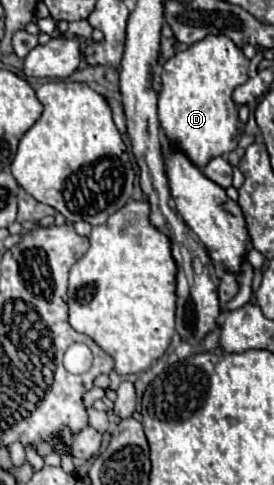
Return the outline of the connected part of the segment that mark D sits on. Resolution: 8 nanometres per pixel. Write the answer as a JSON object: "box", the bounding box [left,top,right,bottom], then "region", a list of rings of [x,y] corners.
{"box":[159,34,249,168],"region":[[[211,34],[183,52],[175,52],[161,72],[163,90],[159,92],[159,122],[167,142],[181,148],[199,168],[213,156],[227,156],[237,148],[239,126],[233,90],[249,76],[249,60],[235,42],[223,34]]]}

